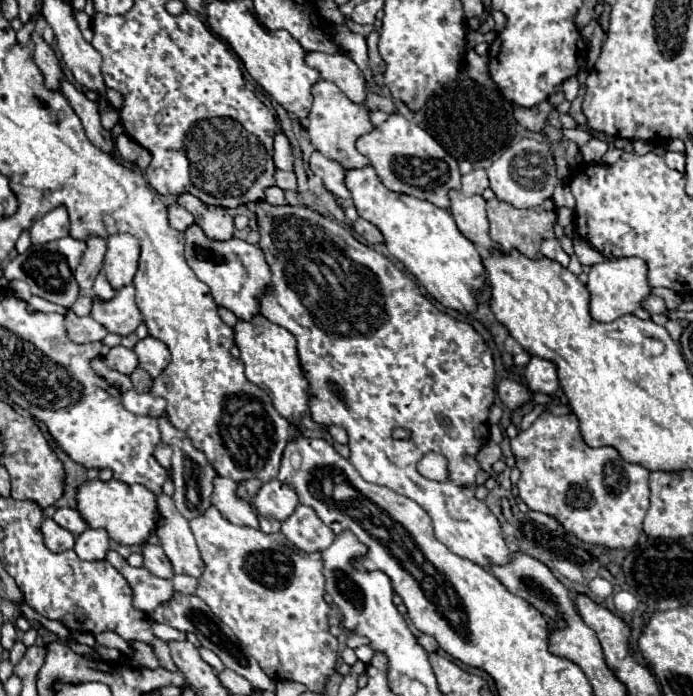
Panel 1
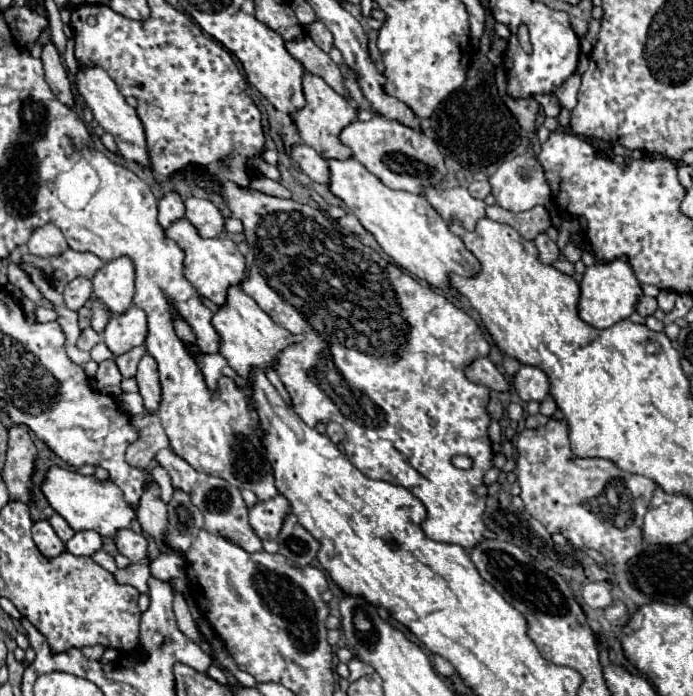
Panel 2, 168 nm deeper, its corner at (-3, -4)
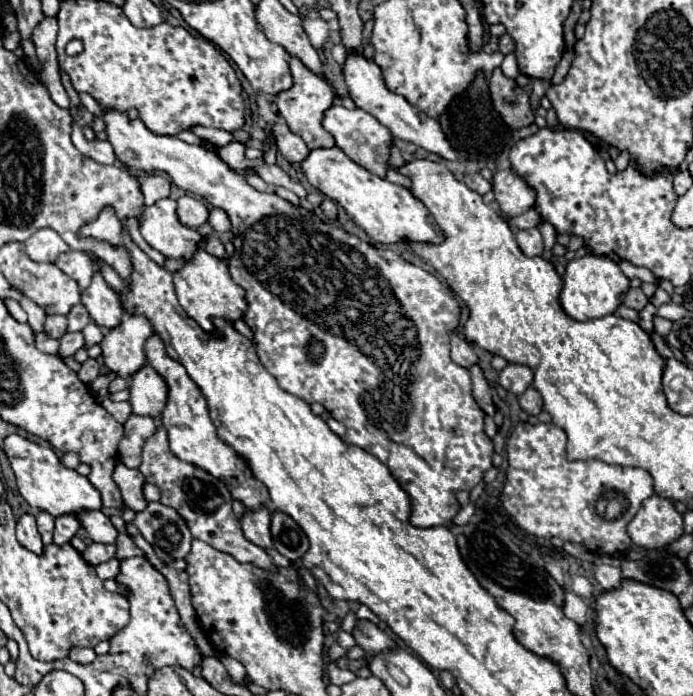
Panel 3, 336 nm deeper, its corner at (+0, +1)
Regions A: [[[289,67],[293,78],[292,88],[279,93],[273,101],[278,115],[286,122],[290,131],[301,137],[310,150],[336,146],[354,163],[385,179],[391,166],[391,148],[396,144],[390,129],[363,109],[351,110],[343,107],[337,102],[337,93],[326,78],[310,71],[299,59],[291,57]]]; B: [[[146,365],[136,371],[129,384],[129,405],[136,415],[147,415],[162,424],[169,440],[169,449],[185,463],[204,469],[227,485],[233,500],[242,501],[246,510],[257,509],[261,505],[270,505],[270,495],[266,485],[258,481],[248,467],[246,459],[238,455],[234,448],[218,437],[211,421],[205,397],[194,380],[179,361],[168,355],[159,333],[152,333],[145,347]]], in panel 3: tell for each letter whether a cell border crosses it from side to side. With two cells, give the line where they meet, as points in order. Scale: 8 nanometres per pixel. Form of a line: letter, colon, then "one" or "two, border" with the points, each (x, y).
A: two, border (337, 102), (323, 114), (321, 120), (323, 128), (334, 139), (335, 145)
B: two, border (147, 363), (161, 376), (167, 387), (165, 404), (158, 421)

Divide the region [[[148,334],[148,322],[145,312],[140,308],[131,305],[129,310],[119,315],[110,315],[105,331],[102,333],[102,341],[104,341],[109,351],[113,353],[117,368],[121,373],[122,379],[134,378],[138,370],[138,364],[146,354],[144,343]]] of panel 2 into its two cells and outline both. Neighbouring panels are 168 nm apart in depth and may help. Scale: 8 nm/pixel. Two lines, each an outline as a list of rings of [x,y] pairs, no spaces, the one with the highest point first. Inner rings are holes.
[[[131,305],[129,310],[119,315],[110,315],[104,341],[113,357],[122,356],[129,350],[144,345],[148,334],[148,322],[145,312]]]
[[[141,345],[125,352],[122,356],[114,357],[122,379],[135,377],[139,361],[144,354],[146,354],[146,349],[144,345]]]

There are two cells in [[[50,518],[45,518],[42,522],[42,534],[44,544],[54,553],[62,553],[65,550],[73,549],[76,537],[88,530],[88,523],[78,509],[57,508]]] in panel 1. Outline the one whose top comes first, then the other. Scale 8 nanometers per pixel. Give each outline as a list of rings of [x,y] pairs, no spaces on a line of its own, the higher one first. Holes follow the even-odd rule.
[[[62,507],[55,509],[54,512],[52,515],[54,522],[69,532],[72,532],[75,536],[78,537],[84,530],[88,530],[89,525],[82,518],[78,509]]]
[[[46,517],[43,520],[41,529],[44,535],[44,544],[52,552],[62,553],[65,550],[73,549],[77,536],[56,524],[52,517]]]

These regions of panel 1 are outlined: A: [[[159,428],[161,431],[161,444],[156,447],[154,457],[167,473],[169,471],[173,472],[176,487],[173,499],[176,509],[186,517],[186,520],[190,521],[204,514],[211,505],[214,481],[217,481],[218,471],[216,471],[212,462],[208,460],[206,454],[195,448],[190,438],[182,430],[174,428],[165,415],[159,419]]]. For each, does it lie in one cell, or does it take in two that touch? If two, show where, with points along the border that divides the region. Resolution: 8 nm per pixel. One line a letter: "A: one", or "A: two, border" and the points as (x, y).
A: two, border (161, 444), (166, 443), (173, 453), (170, 458), (171, 470)

